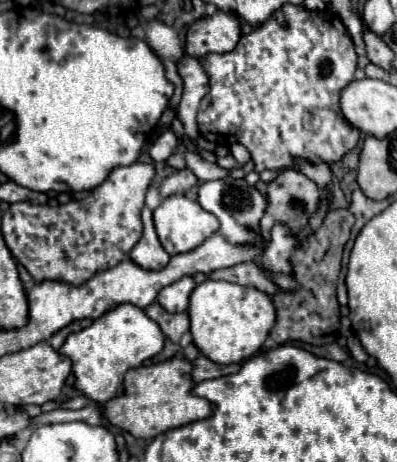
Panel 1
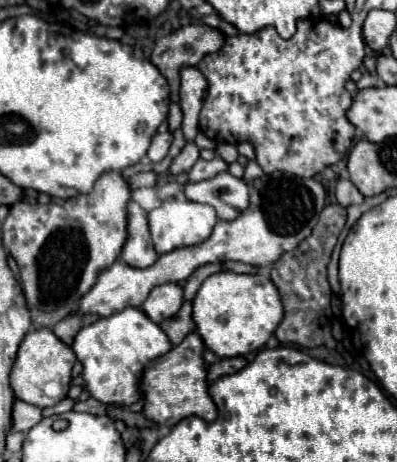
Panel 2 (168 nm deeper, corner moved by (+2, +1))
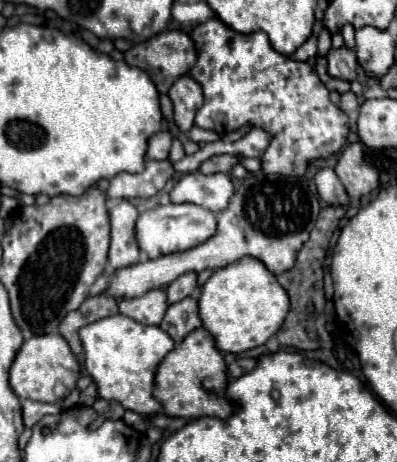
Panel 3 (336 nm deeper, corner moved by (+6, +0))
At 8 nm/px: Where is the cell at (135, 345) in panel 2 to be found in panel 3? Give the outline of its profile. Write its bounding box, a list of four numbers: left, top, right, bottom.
[79,314,173,416]

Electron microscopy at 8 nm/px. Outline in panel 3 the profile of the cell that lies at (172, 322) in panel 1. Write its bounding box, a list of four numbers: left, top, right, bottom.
[159,296,201,342]

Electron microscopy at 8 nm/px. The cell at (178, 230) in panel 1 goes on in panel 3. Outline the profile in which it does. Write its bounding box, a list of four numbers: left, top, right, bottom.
[135,199,217,258]

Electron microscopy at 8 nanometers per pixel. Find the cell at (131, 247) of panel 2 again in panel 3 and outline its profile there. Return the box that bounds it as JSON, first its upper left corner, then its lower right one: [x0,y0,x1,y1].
[109,200,141,268]

